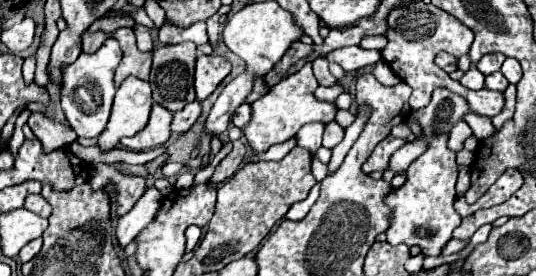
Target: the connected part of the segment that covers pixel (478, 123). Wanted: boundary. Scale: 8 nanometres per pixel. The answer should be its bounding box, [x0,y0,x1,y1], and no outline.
[462,113,494,139]

